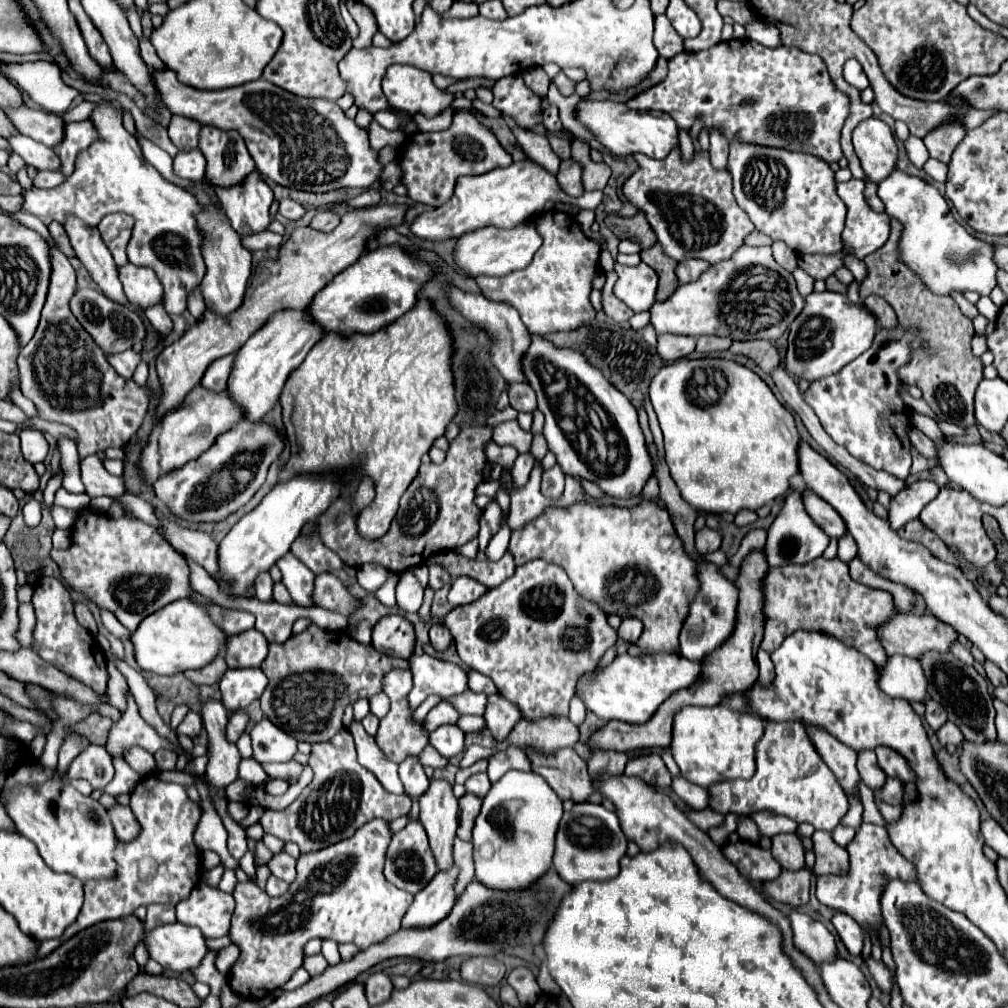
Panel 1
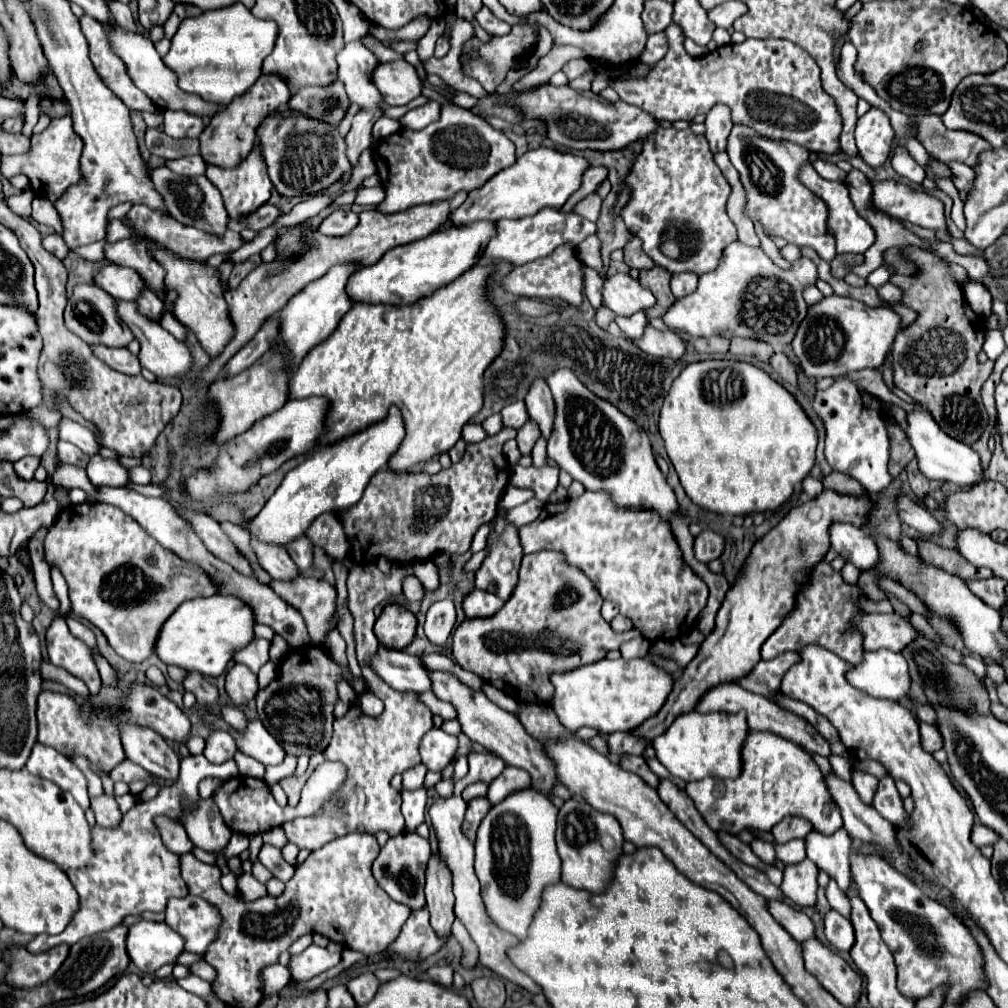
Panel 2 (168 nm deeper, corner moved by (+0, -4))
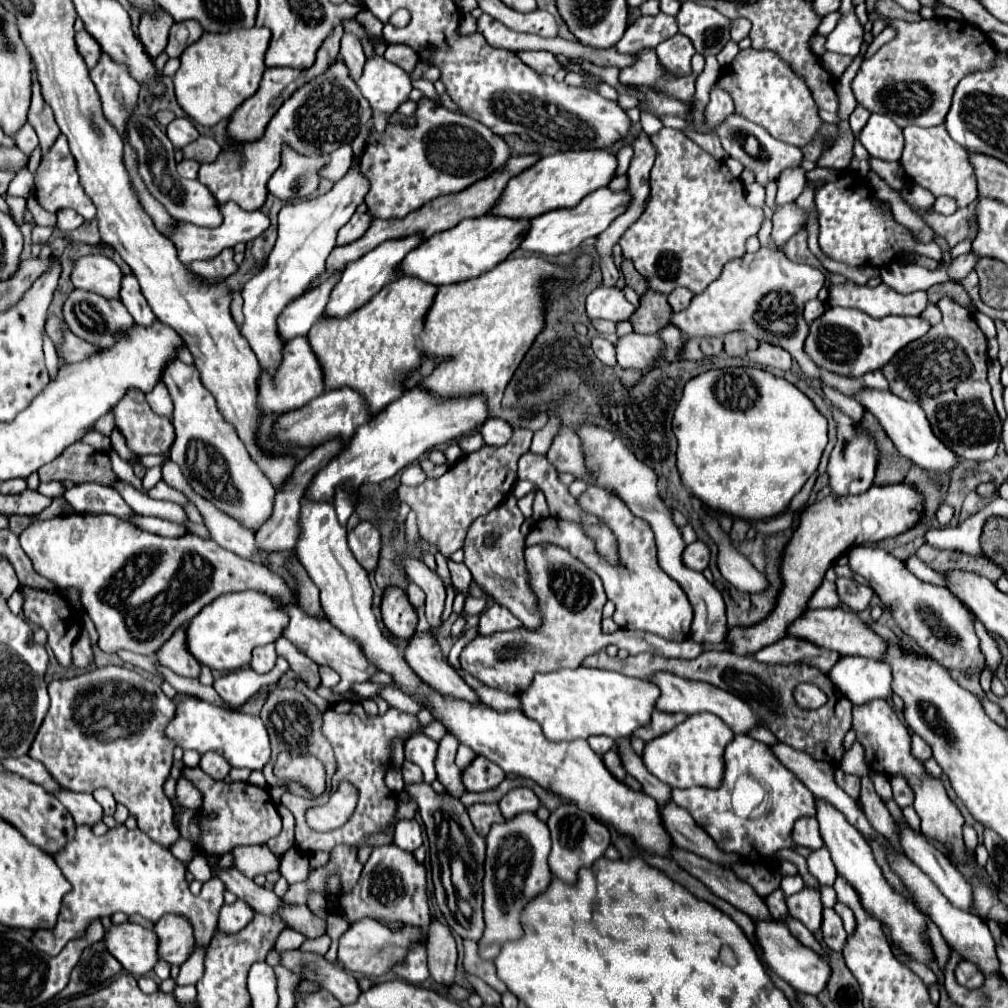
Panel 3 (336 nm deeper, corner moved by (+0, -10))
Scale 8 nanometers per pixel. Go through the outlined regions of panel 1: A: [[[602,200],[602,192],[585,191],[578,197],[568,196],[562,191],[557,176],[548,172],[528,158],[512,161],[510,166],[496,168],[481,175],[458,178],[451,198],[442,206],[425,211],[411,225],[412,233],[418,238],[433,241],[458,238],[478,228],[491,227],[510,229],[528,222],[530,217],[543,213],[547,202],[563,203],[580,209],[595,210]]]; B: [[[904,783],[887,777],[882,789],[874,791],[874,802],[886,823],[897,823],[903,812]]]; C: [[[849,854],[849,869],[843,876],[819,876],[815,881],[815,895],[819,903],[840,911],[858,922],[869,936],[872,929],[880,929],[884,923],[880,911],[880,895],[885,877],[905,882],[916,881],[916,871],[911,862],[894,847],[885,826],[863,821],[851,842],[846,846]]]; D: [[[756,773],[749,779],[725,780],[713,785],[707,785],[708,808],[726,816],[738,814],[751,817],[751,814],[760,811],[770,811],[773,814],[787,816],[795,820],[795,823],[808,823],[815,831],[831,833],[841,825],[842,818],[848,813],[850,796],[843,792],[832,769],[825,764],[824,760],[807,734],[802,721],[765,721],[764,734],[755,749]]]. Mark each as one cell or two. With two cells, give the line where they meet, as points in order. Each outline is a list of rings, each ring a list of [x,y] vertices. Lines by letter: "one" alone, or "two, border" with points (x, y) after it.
A: one
B: two, border (875, 799), (882, 799), (888, 803), (902, 805)
C: one
D: one

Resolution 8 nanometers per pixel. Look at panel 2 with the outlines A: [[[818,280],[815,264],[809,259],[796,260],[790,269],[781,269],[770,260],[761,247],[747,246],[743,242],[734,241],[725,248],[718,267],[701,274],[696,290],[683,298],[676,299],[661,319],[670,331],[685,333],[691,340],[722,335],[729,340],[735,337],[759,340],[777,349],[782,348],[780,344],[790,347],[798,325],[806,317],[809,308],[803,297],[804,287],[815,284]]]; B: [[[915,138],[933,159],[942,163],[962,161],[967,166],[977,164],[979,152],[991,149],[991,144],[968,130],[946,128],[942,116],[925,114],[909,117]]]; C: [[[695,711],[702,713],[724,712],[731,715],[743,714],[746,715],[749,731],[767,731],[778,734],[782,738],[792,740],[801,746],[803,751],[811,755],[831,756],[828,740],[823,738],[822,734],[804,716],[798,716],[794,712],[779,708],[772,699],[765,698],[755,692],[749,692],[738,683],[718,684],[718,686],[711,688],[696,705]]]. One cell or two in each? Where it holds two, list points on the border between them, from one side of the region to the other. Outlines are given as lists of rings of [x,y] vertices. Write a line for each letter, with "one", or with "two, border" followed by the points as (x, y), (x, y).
A: one
B: one
C: one

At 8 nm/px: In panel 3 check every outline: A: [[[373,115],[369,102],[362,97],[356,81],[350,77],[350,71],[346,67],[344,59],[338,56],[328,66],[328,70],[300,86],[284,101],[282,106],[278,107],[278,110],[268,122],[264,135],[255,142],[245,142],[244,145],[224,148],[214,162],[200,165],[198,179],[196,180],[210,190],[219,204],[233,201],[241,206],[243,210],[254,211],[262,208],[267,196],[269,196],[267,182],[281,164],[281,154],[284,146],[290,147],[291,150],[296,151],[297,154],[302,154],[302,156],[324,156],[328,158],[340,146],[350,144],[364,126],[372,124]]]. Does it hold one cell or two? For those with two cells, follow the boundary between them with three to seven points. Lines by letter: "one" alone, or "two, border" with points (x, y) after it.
A: one

